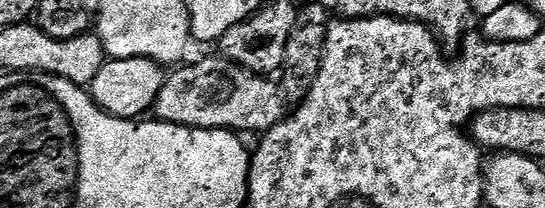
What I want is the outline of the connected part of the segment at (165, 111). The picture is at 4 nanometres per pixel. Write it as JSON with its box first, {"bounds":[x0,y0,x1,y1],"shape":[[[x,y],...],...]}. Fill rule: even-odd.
{"bounds":[153,54,289,134],"shape":[[[218,54],[196,64],[184,63],[164,79],[153,109],[154,119],[186,128],[226,128],[236,134],[268,132],[285,119],[289,104],[282,87],[266,75],[251,72]],[[184,67],[184,68],[183,68]],[[288,107],[288,108],[287,108]]]}

